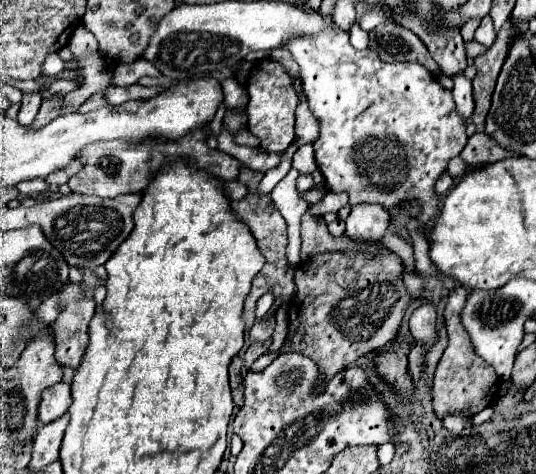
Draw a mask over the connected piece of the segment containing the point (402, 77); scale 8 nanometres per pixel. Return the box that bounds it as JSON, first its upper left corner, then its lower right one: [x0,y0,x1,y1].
[288,24,468,224]

